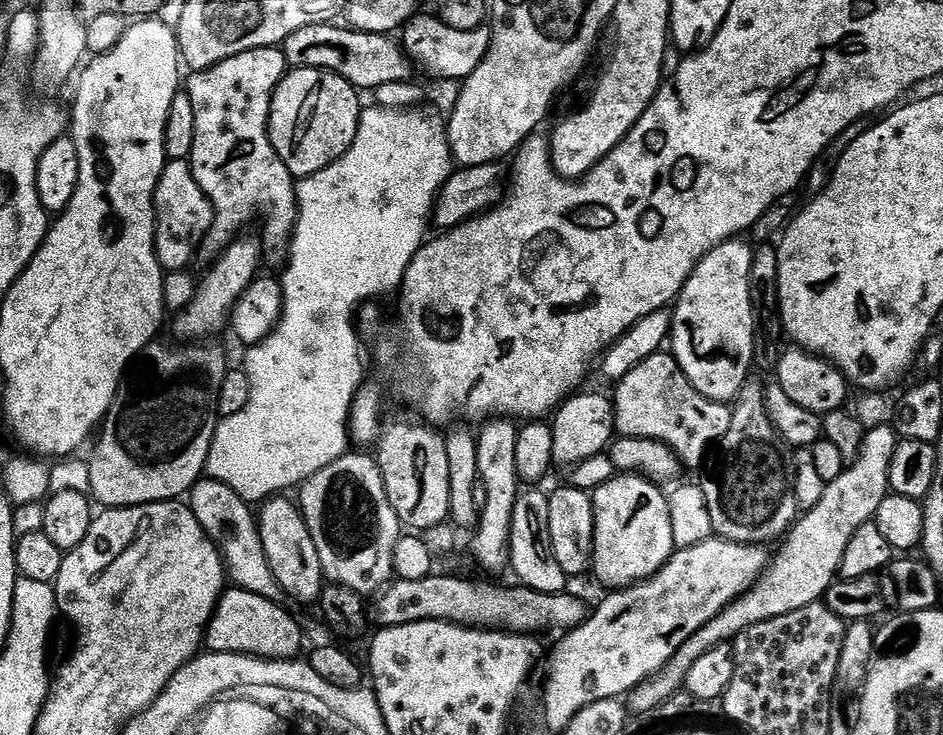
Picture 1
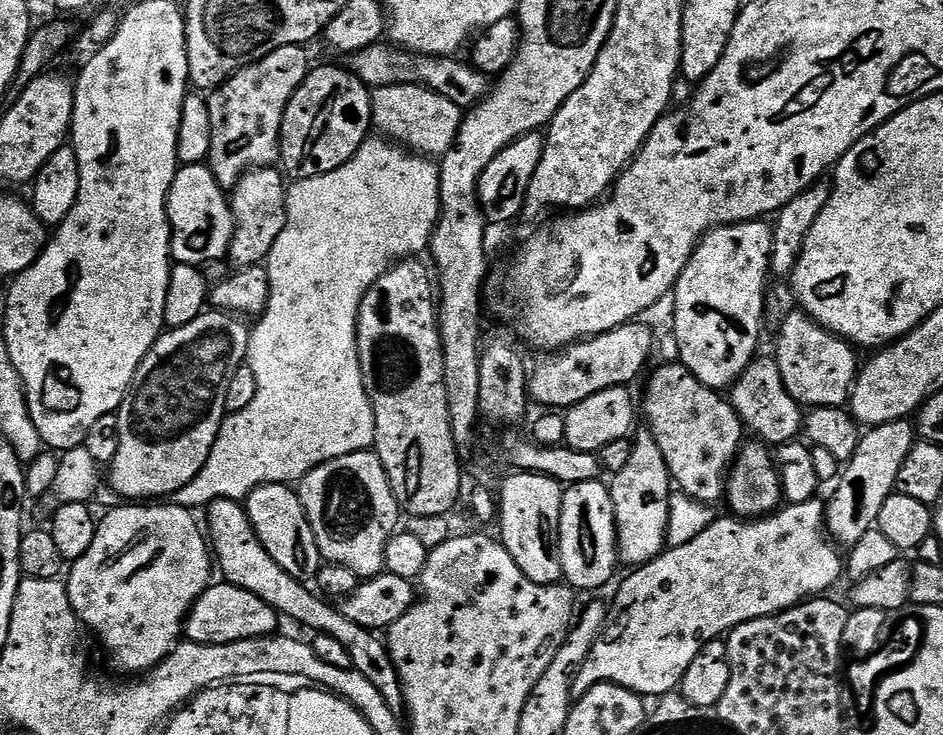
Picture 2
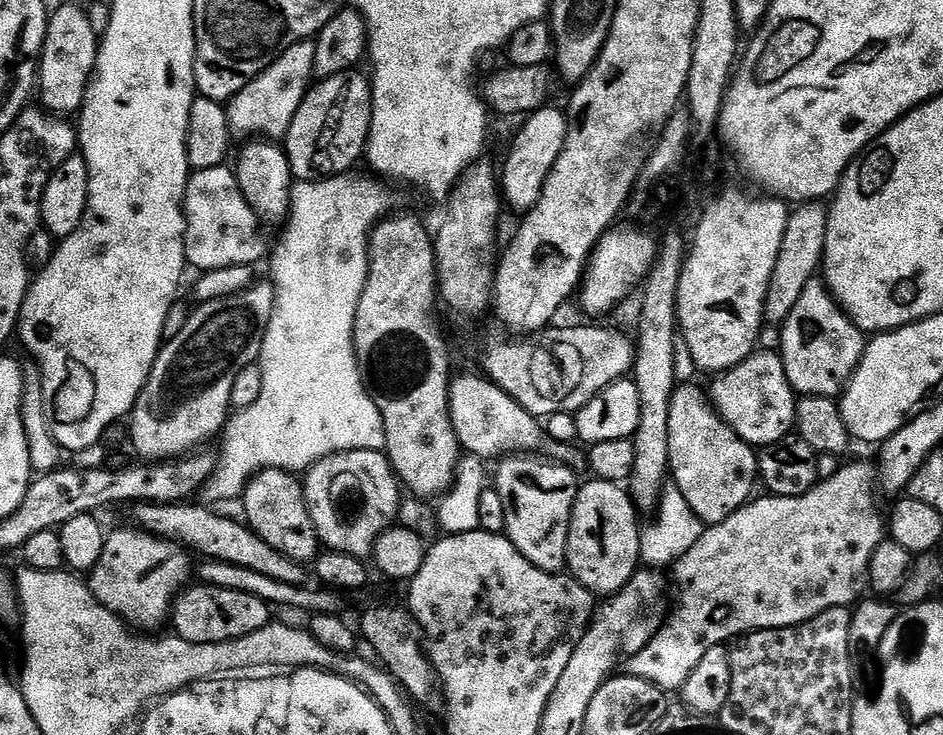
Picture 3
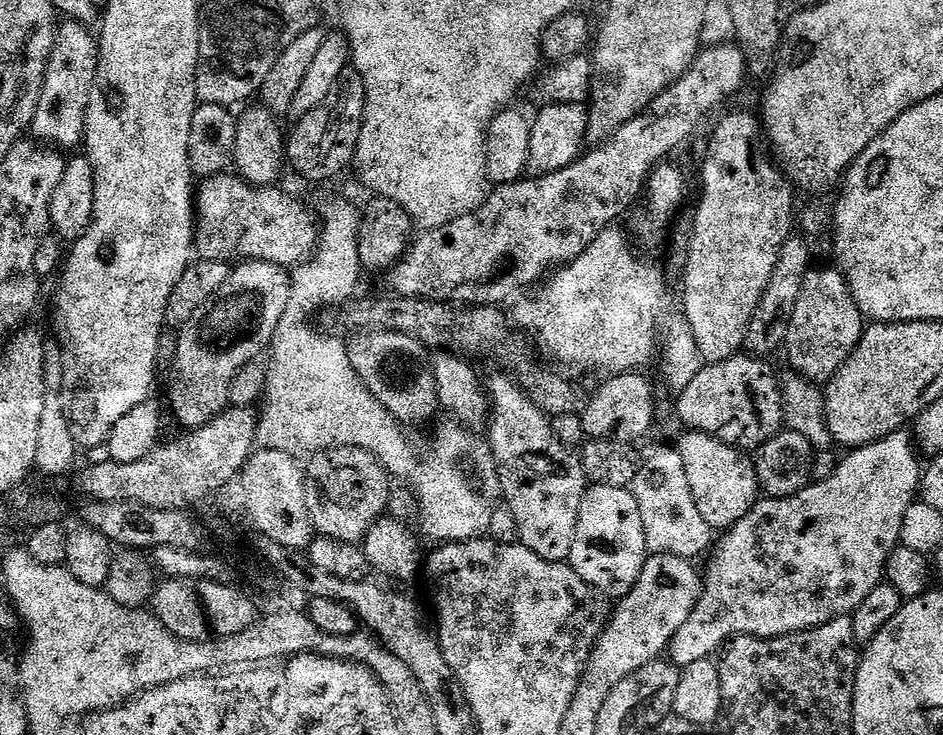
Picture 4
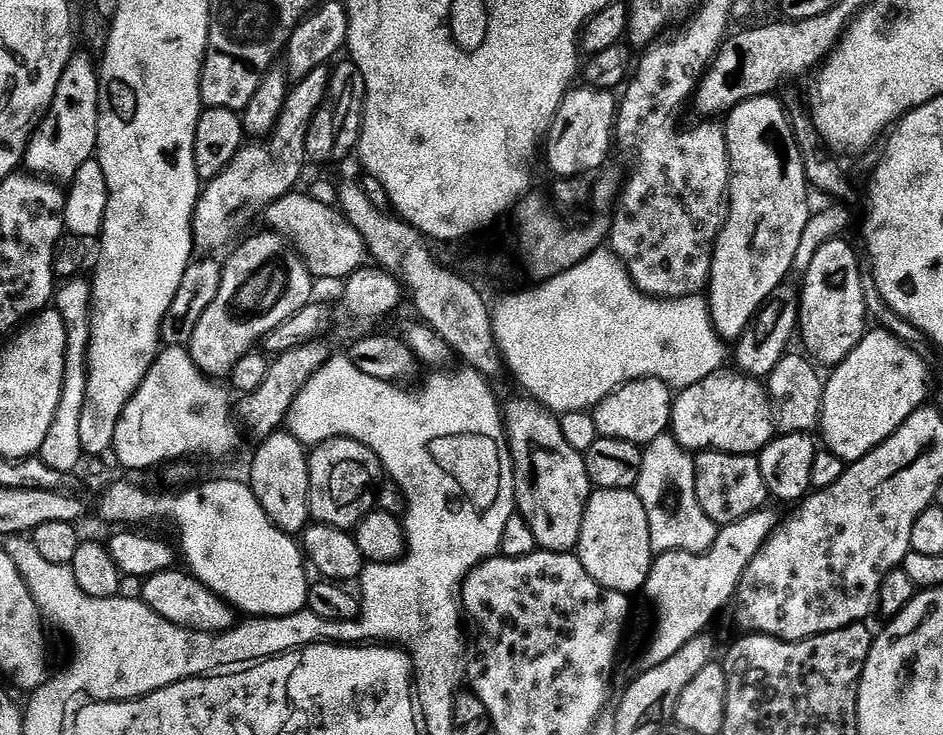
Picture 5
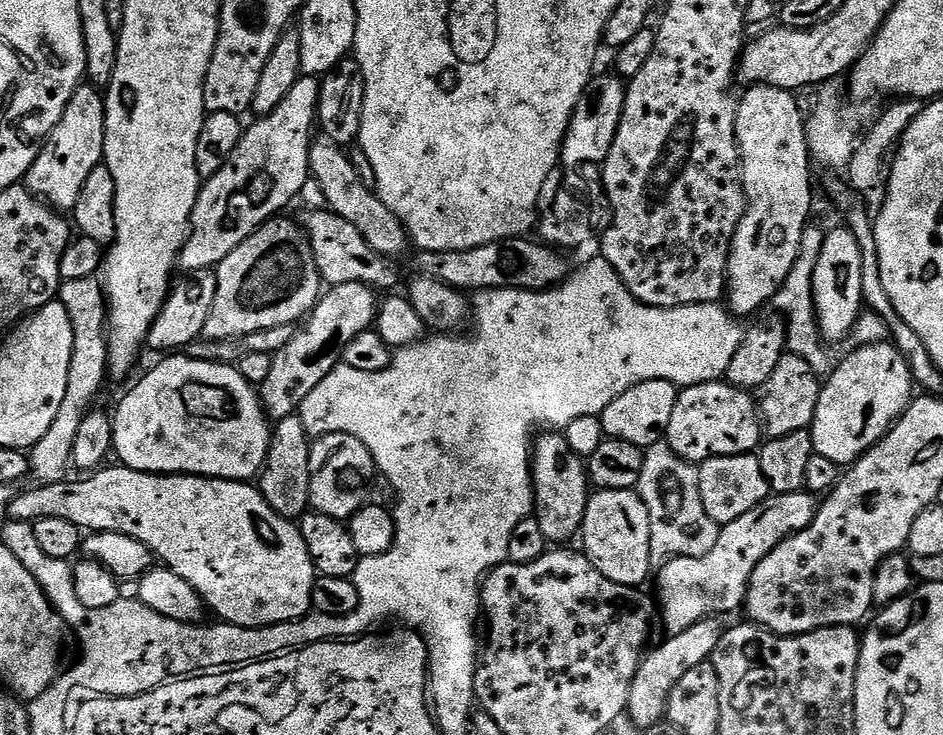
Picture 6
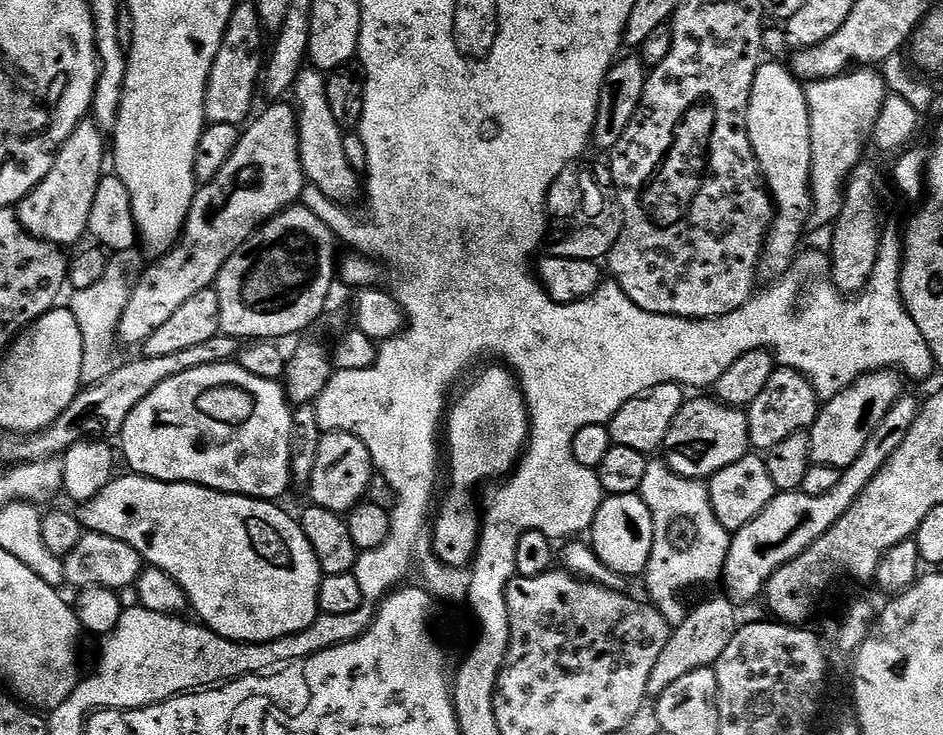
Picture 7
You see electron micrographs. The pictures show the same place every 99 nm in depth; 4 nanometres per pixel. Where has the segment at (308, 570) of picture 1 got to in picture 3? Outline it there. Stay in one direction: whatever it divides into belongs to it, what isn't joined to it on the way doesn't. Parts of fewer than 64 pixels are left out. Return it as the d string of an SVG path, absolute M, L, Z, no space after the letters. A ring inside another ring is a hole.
M266 468L263 472L257 472L255 477L249 480L247 488L244 489L242 503L244 503L244 512L248 515L246 517L248 527L253 532L257 532L267 544L274 546L274 550L278 550L278 554L284 554L286 558L301 566L307 565L307 560L308 563L315 561L318 555L316 531L306 506L304 485L293 473L284 472L281 468Z

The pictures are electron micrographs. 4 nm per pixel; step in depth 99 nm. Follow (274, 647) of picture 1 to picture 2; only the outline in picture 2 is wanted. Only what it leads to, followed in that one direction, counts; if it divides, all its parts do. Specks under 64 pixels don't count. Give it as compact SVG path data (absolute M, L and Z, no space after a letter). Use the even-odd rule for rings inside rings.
M227 582L219 583L209 586L192 605L186 621L186 636L189 641L198 644L233 644L239 640L259 640L261 636L273 635L279 629L276 627L282 623L281 617L262 598Z

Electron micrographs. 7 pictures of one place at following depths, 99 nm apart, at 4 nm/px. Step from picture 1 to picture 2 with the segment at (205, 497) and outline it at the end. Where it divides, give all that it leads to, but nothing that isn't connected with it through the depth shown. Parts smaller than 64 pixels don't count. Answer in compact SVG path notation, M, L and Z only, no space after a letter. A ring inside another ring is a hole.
M216 499L214 503L208 505L206 515L208 515L208 528L206 524L206 532L219 573L221 570L223 574L221 577L227 583L238 586L239 589L248 590L256 597L262 598L267 605L270 605L271 608L275 609L285 619L288 617L300 624L305 624L312 632L322 632L330 634L332 638L337 638L338 642L341 642L342 646L350 654L353 671L362 674L378 690L378 694L382 696L383 701L390 707L391 712L397 718L401 717L406 710L404 707L404 695L402 694L396 667L393 666L392 659L389 656L387 645L381 639L379 641L375 637L377 635L371 629L358 626L356 622L351 622L350 619L341 614L339 607L336 607L333 603L318 595L311 587L308 589L308 586L303 581L294 580L292 576L286 574L274 562L270 554L266 553L259 538L257 538L256 532L253 530L252 523L249 521L247 509L239 501Z

